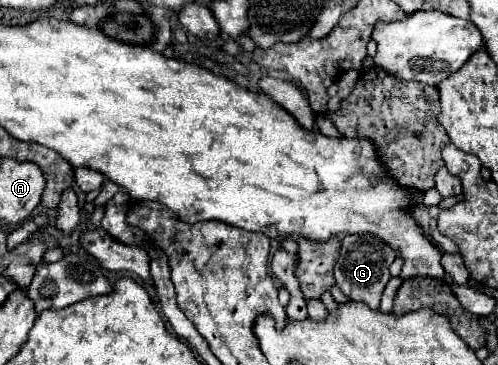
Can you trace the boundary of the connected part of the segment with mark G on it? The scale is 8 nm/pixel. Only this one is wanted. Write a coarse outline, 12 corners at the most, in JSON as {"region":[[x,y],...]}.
{"region":[[345,236],[335,264],[341,292],[371,310],[389,282],[391,246]]}

